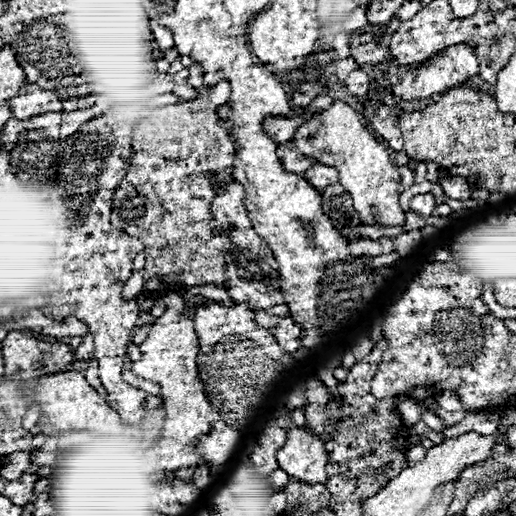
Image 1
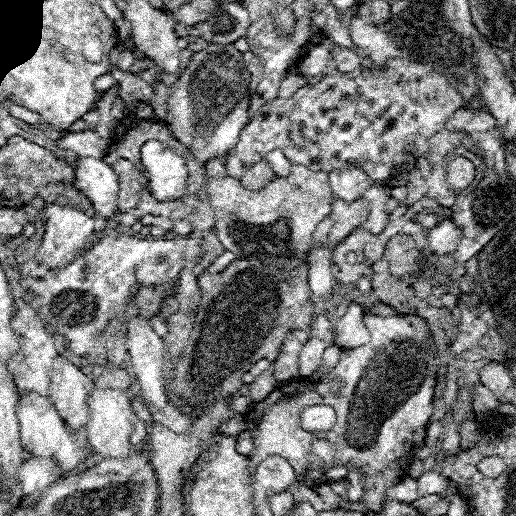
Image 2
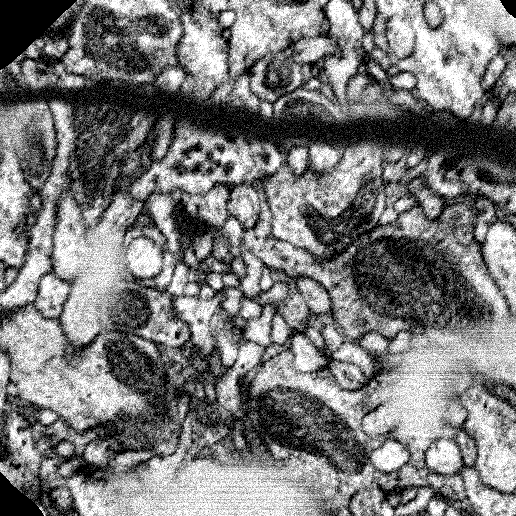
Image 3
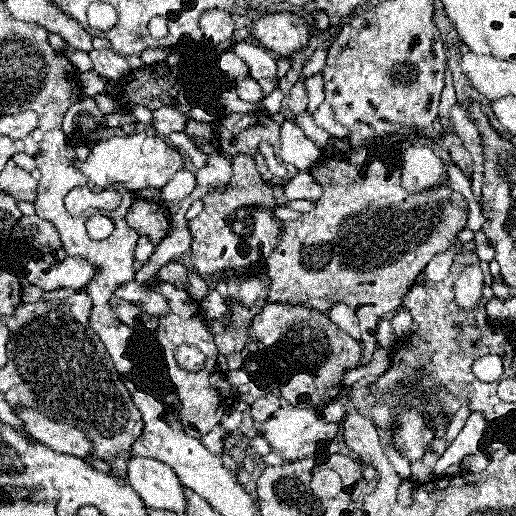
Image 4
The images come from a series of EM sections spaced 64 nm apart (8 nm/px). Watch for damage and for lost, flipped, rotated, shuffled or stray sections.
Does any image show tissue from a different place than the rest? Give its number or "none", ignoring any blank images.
1

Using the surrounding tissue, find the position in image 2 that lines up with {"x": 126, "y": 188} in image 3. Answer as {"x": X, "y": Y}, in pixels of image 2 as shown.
{"x": 441, "y": 105}

